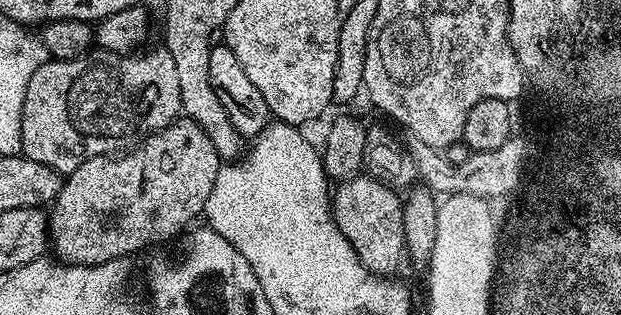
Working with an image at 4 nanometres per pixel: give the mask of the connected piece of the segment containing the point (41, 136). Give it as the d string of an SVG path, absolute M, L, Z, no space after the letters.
M163 45L147 50L118 55L95 49L75 59L48 58L29 77L29 89L25 89L23 156L69 173L98 155L122 152L180 118L183 107L173 57Z

